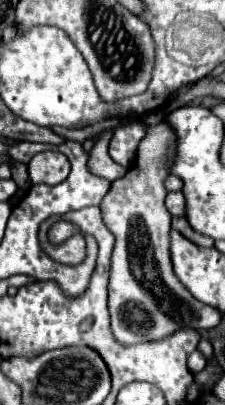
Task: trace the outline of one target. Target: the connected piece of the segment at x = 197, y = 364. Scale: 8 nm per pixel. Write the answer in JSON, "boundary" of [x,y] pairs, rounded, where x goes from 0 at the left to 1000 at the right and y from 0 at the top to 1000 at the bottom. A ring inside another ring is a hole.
{"boundary":[[[880,864],[858,867],[831,886],[831,904],[858,921],[898,916],[916,899],[911,881]]]}

